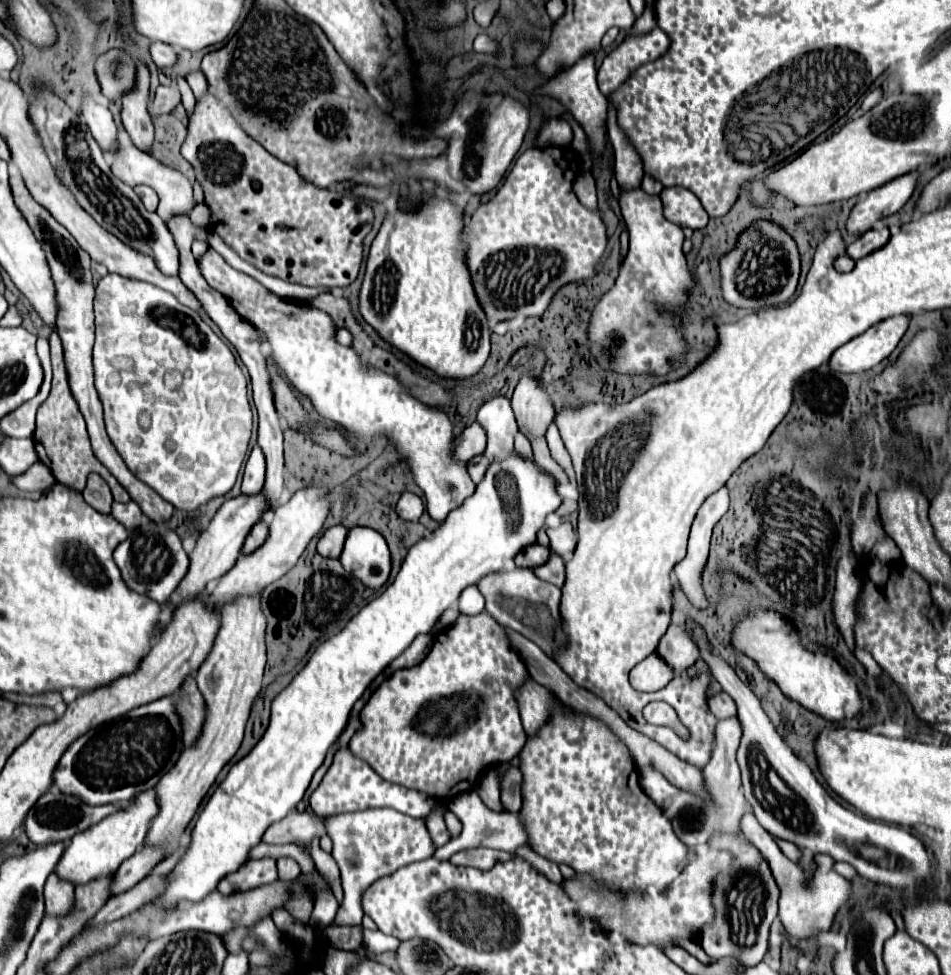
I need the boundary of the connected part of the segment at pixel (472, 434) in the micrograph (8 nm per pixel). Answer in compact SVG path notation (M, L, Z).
M473 423L453 443L455 443L453 445L453 459L457 463L467 463L475 455L483 453L487 437L483 435L483 429L479 427L479 423Z

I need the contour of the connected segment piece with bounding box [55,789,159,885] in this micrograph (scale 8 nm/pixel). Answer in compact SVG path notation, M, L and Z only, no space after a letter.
M155 789L139 791L127 807L107 815L99 823L91 825L87 831L81 831L81 835L75 835L73 839L69 839L65 853L55 871L63 879L67 879L75 885L89 883L93 879L99 879L99 877L105 877L105 875L117 871L117 867L145 843L149 823L157 813L159 813L159 803L155 799Z

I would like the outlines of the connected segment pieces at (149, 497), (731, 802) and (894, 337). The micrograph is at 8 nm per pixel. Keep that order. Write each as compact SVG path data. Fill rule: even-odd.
M9 163L9 175L11 175L11 189L13 189L13 197L15 197L15 205L21 209L21 213L25 215L29 227L33 229L35 237L39 239L43 251L47 253L47 261L53 273L53 281L55 281L55 289L57 289L57 303L59 303L59 319L57 319L57 333L63 341L63 349L65 349L65 365L67 365L67 373L69 373L69 383L71 383L71 391L75 401L79 403L79 409L87 421L87 431L89 431L89 439L91 439L91 447L95 457L111 471L111 475L127 489L127 493L131 495L131 501L139 503L143 515L147 515L151 521L155 523L165 523L171 519L175 507L171 507L171 503L167 503L165 499L159 499L159 495L155 495L155 491L151 491L151 487L147 487L145 483L139 483L139 479L135 479L135 475L131 475L127 471L127 465L123 463L123 459L119 459L119 453L113 449L107 431L105 431L105 423L103 423L103 407L99 403L99 395L93 387L93 363L91 363L91 349L93 349L93 281L91 281L91 259L89 255L77 245L77 241L71 237L71 233L61 227L61 223L57 223L49 211L45 207L41 207L31 193L27 191L19 169Z
M729 717L723 721L717 721L715 725L715 749L711 753L711 761L705 767L705 783L709 787L709 793L713 797L713 807L705 805L699 797L689 795L685 791L679 791L677 787L671 787L663 775L651 765L641 769L641 787L643 791L663 809L663 813L671 819L675 833L683 843L689 847L699 847L705 845L711 837L713 831L723 831L723 833L735 833L741 835L739 831L739 819L743 815L743 787L741 787L741 775L739 775L739 765L737 765L737 749L741 743L741 723L737 717Z
M895 315L883 319L883 323L875 323L871 331L865 331L859 339L851 339L851 343L839 347L839 351L831 355L829 365L841 373L861 373L875 367L897 347L909 327L909 319L909 315Z

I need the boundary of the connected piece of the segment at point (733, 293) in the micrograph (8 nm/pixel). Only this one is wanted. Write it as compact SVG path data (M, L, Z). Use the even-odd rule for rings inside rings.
M755 221L739 237L735 247L719 259L723 299L737 309L759 311L787 303L799 281L799 249L793 237L771 221Z

